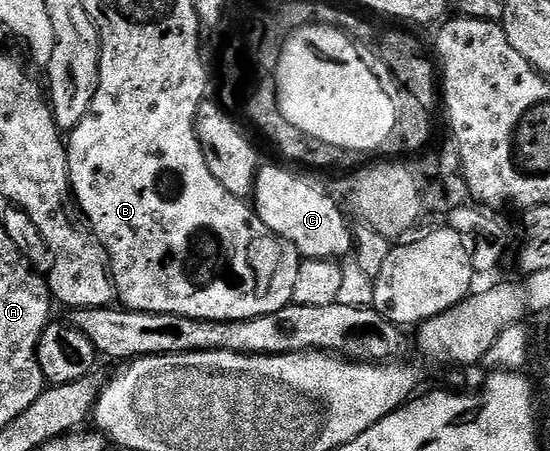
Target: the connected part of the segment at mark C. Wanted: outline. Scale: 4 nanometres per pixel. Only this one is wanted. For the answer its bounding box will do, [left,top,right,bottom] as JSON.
[253,163,353,261]

